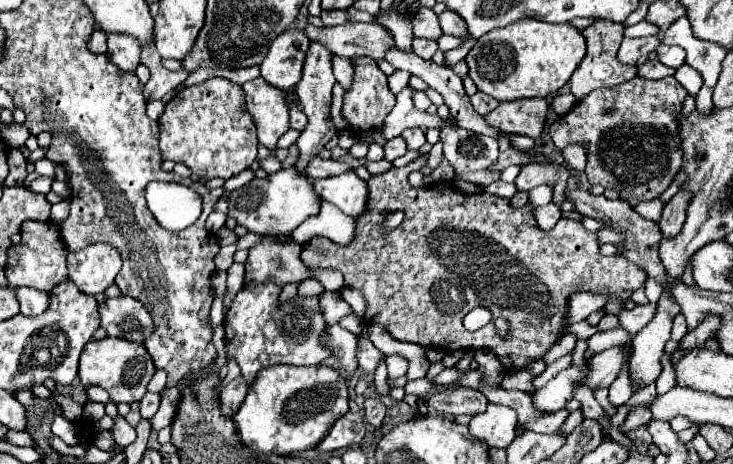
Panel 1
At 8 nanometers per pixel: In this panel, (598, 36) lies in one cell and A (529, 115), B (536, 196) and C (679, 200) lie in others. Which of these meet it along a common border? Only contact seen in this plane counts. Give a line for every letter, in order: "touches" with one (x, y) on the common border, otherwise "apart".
A: apart
B: apart
C: apart

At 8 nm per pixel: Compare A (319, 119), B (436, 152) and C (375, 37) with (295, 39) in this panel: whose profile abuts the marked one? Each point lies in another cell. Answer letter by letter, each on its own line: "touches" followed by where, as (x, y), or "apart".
A: touches (302, 68)
B: apart
C: touches (306, 35)

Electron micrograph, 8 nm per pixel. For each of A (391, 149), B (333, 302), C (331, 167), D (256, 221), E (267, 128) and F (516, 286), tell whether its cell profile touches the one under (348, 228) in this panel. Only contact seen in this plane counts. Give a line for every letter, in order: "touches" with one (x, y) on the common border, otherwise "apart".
A: apart
B: apart
C: apart
D: touches (308, 217)
E: apart
F: touches (333, 240)

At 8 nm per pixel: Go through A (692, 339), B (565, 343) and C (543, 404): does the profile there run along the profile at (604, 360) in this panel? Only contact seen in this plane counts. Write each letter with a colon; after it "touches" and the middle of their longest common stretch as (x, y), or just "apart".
A: apart
B: apart
C: touches (588, 371)

